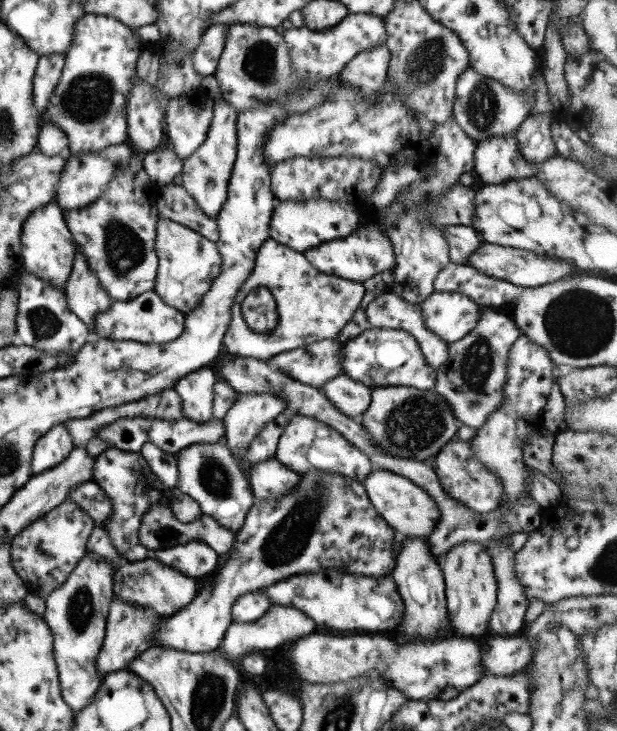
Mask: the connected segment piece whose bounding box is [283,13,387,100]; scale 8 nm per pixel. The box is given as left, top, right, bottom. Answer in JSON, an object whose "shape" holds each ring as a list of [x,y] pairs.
{"shape":[[[350,14],[342,19],[336,26],[324,31],[313,31],[304,27],[286,29],[283,33],[284,42],[290,52],[292,68],[298,74],[298,85],[292,91],[286,91],[284,96],[290,98],[302,98],[304,90],[310,90],[308,84],[324,83],[324,80],[340,74],[340,70],[346,66],[360,52],[382,45],[387,42],[386,28],[382,17],[370,14]]]}

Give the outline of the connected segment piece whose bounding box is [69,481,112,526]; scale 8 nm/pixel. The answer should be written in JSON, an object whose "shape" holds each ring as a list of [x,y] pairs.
{"shape":[[[93,481],[77,485],[77,488],[71,491],[69,500],[78,503],[78,506],[83,508],[98,526],[106,524],[112,514],[112,501]]]}

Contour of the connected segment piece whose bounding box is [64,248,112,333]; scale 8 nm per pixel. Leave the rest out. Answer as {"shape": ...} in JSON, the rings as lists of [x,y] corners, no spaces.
{"shape":[[[78,248],[64,291],[68,308],[88,325],[89,332],[96,333],[94,330],[96,315],[108,311],[112,300],[100,285],[96,275],[92,273],[84,253]]]}

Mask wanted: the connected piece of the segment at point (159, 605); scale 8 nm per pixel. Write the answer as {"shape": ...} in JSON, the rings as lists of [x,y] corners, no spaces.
{"shape":[[[156,559],[127,562],[114,572],[113,595],[128,603],[134,603],[157,615],[174,615],[186,608],[197,597],[198,586],[192,577],[182,574]]]}

